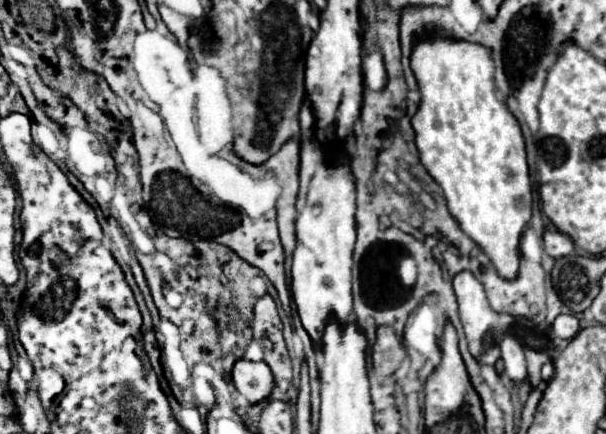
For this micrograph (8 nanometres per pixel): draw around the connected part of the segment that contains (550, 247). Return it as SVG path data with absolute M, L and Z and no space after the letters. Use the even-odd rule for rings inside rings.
M546 230L544 232L544 250L554 260L564 258L564 256L574 252L574 242L566 234L562 234L558 230Z

